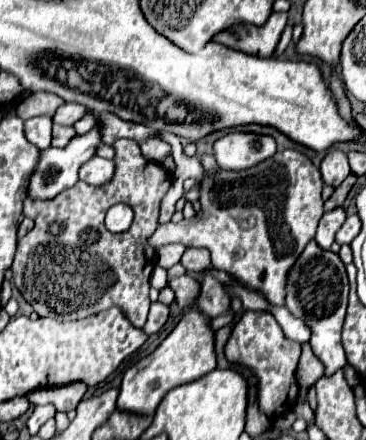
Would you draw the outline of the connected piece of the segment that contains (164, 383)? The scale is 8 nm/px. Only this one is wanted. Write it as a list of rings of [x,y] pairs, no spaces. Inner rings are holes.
[[[189,309],[183,313],[177,327],[167,335],[167,339],[151,355],[137,361],[133,367],[125,371],[119,399],[117,399],[117,409],[139,413],[139,415],[155,413],[157,405],[161,403],[167,391],[171,391],[177,385],[195,381],[211,373],[215,367],[217,367],[215,331],[211,329],[211,317],[197,309]]]

